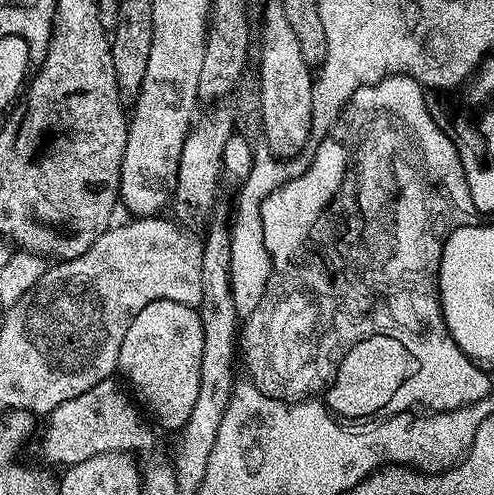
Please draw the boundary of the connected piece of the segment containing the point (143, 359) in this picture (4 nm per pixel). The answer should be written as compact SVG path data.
M174 301L147 303L147 307L143 307L143 311L131 319L131 327L127 327L127 335L123 335L117 367L120 376L125 376L133 384L132 392L141 396L140 404L153 412L154 422L157 420L165 429L184 429L187 419L191 419L191 407L195 407L195 398L199 395L199 367L203 367L203 323L200 312L194 306Z

